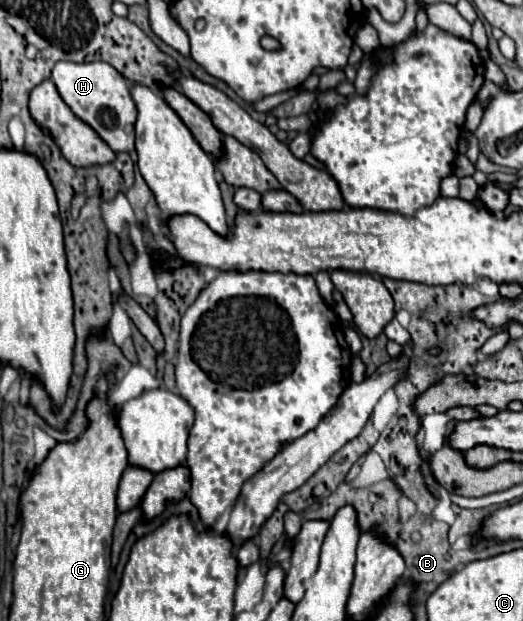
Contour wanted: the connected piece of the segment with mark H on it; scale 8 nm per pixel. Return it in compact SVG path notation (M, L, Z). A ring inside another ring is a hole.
M103 60L95 62L57 62L53 68L53 82L77 118L87 122L115 152L135 150L135 102L129 94L127 80Z

